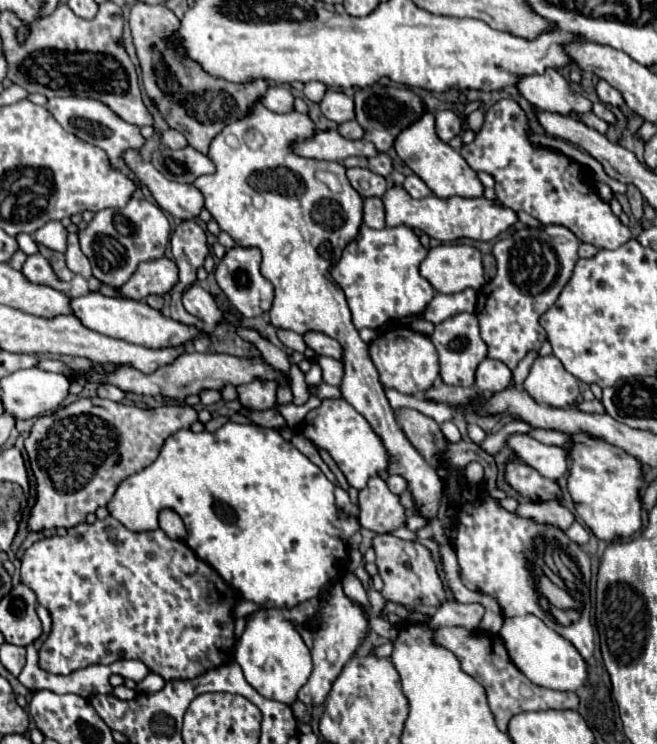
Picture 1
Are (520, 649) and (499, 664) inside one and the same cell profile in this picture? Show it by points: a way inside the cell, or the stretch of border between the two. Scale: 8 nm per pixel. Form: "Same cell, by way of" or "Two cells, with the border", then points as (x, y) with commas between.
Two cells, with the border (498, 635), (504, 642), (511, 662), (533, 684), (537, 684), (541, 688), (548, 688), (549, 690), (576, 692)

